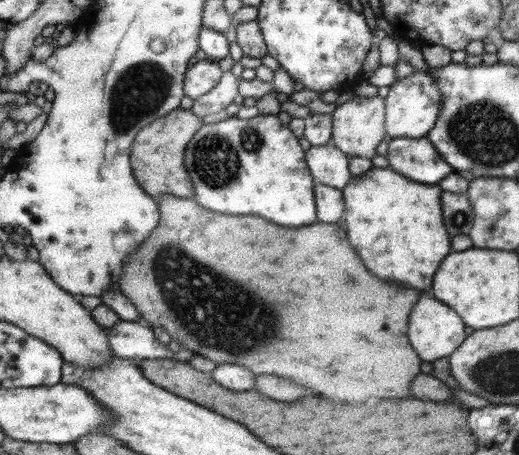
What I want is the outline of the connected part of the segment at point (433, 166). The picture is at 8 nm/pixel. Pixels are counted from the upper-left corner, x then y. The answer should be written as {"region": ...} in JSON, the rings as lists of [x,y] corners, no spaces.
{"region":[[[427,136],[423,138],[392,138],[383,149],[389,160],[389,167],[421,184],[441,183],[454,172],[451,164],[431,144]]]}

